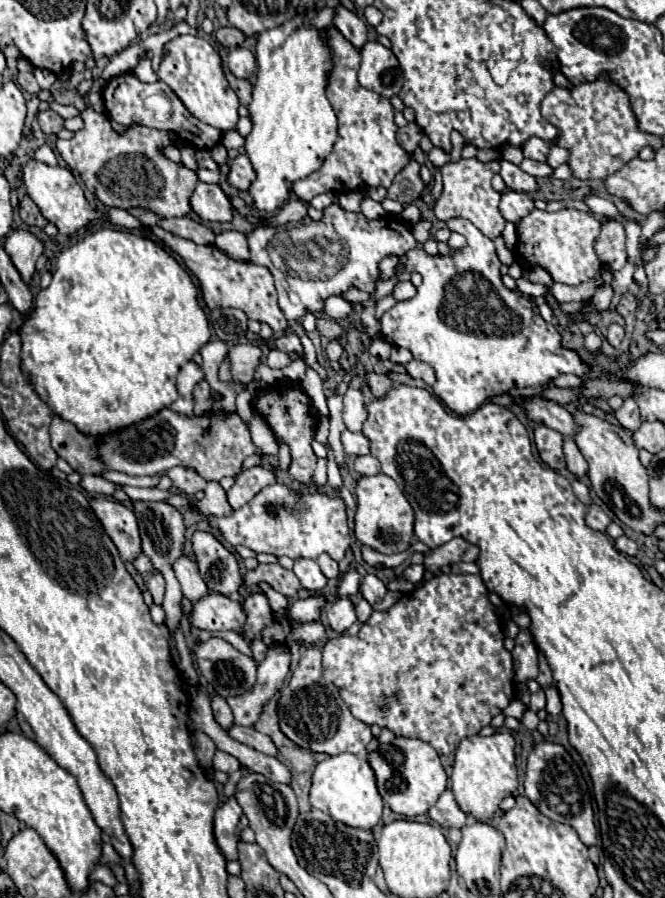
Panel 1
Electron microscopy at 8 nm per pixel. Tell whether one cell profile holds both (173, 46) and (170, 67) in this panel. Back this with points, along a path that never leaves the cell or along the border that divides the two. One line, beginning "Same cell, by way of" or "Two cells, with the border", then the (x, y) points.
Same cell, by way of (170, 66)

